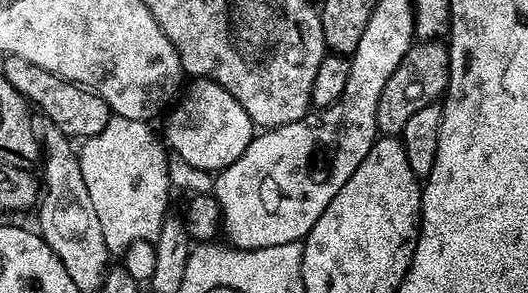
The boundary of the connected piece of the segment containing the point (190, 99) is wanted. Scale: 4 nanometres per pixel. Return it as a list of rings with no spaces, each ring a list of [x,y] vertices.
[[[197,77],[168,114],[163,132],[168,148],[189,166],[203,171],[223,171],[238,160],[255,138],[250,110],[217,80]]]

